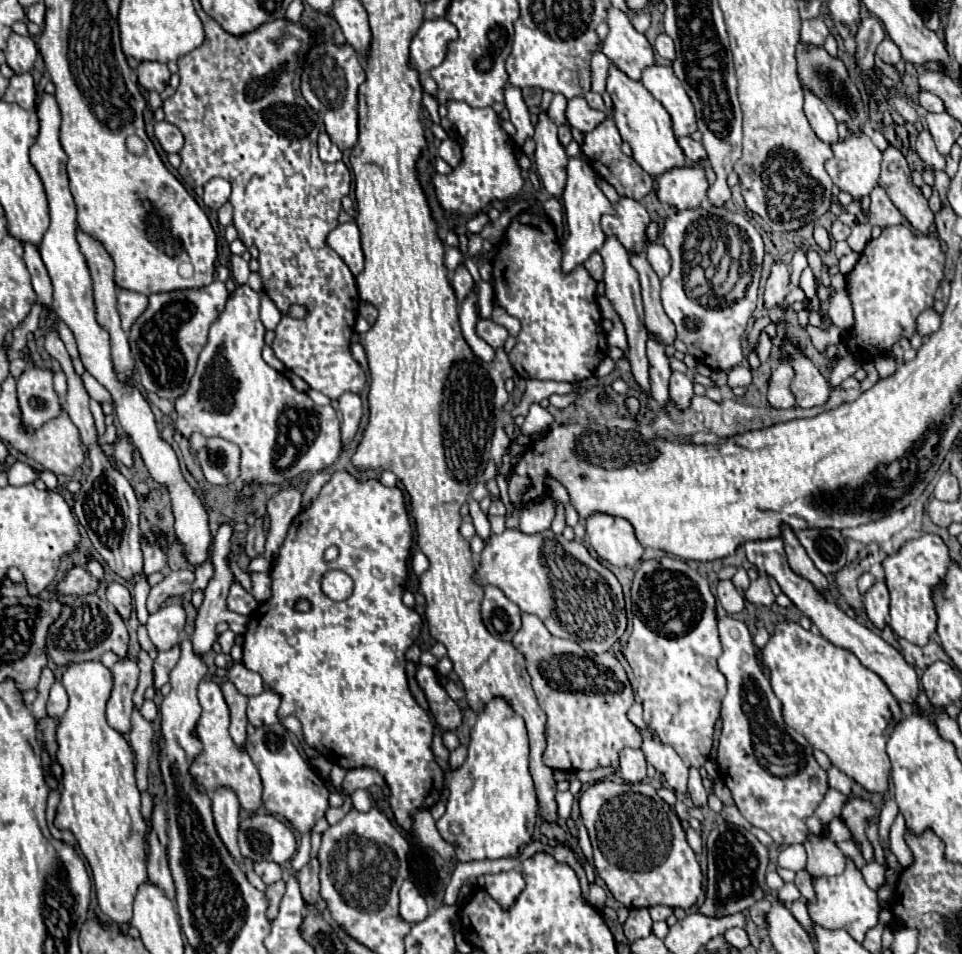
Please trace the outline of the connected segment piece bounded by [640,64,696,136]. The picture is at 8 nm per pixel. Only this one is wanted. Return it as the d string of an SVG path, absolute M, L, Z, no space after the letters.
M652 64L642 70L642 84L646 90L662 102L662 106L672 116L672 130L676 136L690 136L696 130L694 106L682 86L678 82L672 66Z

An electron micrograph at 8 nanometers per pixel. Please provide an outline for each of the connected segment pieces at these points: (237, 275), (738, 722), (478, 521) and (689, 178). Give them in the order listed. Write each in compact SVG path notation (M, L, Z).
M232 256L232 278L236 280L236 284L244 286L248 282L248 276L250 276L248 262L242 260L242 256Z
M718 616L716 624L720 632L720 642L722 642L722 654L718 656L718 668L728 680L728 692L722 700L722 710L720 710L722 734L720 734L720 746L718 746L718 758L716 758L720 778L730 788L740 814L752 826L766 830L774 838L774 842L782 846L802 844L808 838L804 818L816 810L818 802L824 798L828 790L826 772L814 760L812 746L808 744L808 740L784 722L782 702L776 698L776 694L772 692L770 680L762 674L762 670L756 664L752 636L746 624L730 616L724 616L724 618Z
M470 498L470 500L468 500L468 504L470 504L470 516L472 516L472 524L474 524L476 534L478 534L484 542L488 542L488 538L492 536L488 516L480 510L480 506L478 506L478 502L476 502L476 500L472 500L472 498Z
M704 160L690 166L680 166L664 172L658 180L658 198L678 210L698 208L706 198L708 180L704 174Z

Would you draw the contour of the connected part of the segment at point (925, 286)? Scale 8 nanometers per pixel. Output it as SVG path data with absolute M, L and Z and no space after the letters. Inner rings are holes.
M888 226L878 238L872 238L866 244L860 260L846 278L846 294L854 308L854 326L846 332L844 344L860 364L864 364L864 360L874 360L882 356L902 338L912 338L912 334L916 332L918 314L934 304L936 288L940 286L940 280L944 276L942 270L944 254L940 252L938 238L918 238L916 234L912 234L912 230L906 230L904 226Z

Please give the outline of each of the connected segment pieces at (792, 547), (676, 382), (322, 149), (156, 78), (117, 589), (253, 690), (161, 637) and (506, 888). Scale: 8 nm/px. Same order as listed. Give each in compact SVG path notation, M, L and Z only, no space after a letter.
M784 528L782 540L784 540L784 546L786 546L786 554L788 554L790 568L798 576L802 576L808 582L812 582L818 592L826 594L828 592L828 580L826 580L826 576L814 566L814 562L810 560L810 556L806 554L806 550L802 548L802 544L798 542L798 538L794 536L794 532L790 528Z
M672 372L670 376L670 402L678 408L678 410L686 410L692 402L692 380L686 374L680 372Z
M320 132L318 154L320 154L320 160L324 160L324 162L338 162L338 160L342 160L342 152L338 150L338 146L334 146L330 142L330 138L328 138L326 132Z
M142 62L138 68L138 82L146 90L156 90L162 92L170 80L170 70L166 64L160 62Z
M110 584L106 588L106 600L112 602L112 606L122 616L122 620L128 620L132 616L132 612L134 612L132 594L124 584Z
M234 664L228 670L228 680L234 682L234 686L244 694L244 696L256 696L264 690L264 680L258 672L248 670L242 664Z
M164 606L158 612L149 615L146 626L150 640L158 650L172 650L180 640L184 624L186 612L182 606Z
M508 870L508 872L498 872L498 874L484 874L478 878L478 884L494 898L498 900L504 908L508 908L514 898L522 892L524 878L518 870Z

